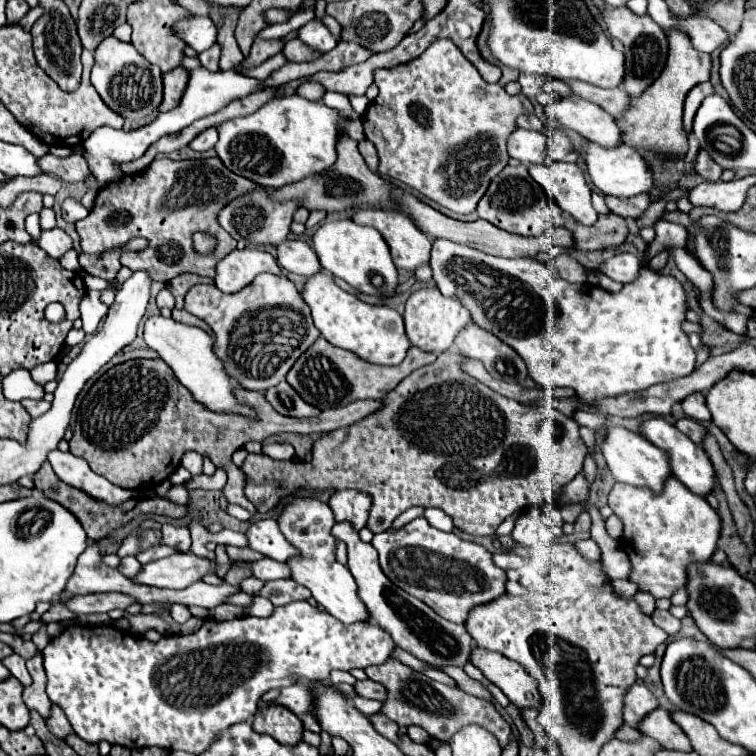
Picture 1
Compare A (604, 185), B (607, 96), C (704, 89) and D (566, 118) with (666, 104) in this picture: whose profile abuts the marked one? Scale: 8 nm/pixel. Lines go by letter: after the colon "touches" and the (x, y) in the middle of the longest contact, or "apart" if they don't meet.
A: touches (631, 147)
B: touches (626, 108)
C: touches (694, 86)
D: touches (618, 129)

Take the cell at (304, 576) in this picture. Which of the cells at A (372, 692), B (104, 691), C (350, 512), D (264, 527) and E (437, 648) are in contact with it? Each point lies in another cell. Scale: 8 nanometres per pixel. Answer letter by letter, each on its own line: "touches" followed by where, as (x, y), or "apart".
A: apart
B: touches (342, 621)
C: touches (332, 512)
D: touches (288, 541)
E: touches (359, 593)

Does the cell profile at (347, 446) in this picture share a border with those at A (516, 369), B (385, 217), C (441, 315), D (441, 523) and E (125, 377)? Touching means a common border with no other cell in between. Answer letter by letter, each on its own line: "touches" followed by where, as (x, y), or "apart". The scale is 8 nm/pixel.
A: touches (459, 352)
B: apart
C: touches (444, 350)
D: touches (444, 513)
E: touches (358, 421)

